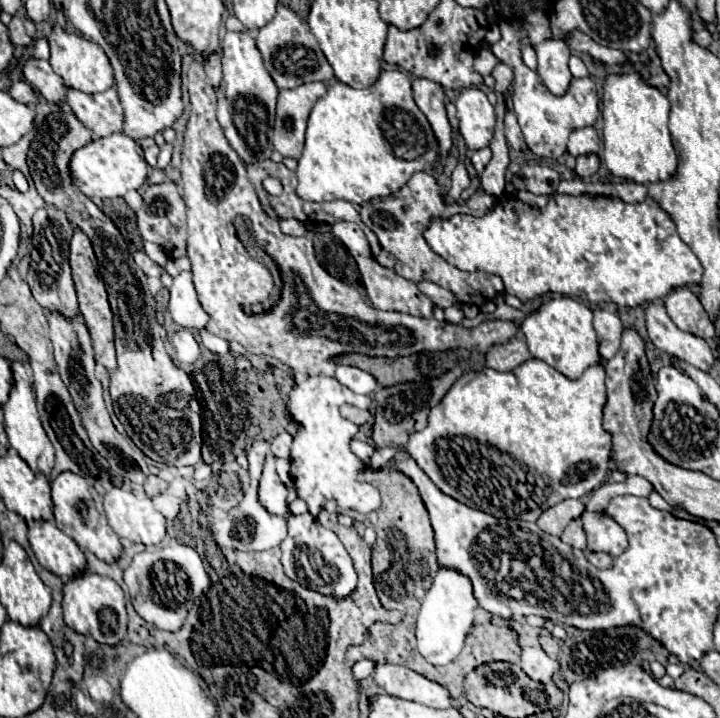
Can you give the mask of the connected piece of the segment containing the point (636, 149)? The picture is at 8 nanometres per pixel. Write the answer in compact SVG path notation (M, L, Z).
M640 72L608 74L602 94L604 116L604 164L614 176L638 184L668 180L676 172L676 152L668 130L670 102L666 94L642 80Z

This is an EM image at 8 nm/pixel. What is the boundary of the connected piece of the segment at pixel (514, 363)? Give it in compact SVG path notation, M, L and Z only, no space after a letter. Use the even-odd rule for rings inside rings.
M514 338L506 344L492 346L490 352L486 354L486 366L494 368L494 370L500 370L500 372L510 372L530 358L532 358L532 354L528 352L526 342Z

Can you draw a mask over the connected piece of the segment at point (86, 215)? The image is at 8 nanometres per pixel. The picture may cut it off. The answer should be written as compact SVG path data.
M68 110L48 114L36 132L38 134L34 136L28 150L28 166L36 190L48 204L62 208L72 224L88 234L100 264L100 274L106 282L110 306L114 312L118 354L118 368L110 376L114 414L124 424L126 434L132 438L132 442L148 458L168 466L194 466L200 462L202 448L200 404L196 400L194 384L184 370L174 366L164 348L164 328L156 320L154 298L148 292L148 286L144 286L142 274L138 272L138 266L128 252L126 240L112 224L112 220L70 180L68 160L74 150L94 140L94 132L88 130Z

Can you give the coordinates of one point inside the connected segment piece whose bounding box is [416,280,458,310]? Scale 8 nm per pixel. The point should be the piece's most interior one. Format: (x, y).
(441, 297)

